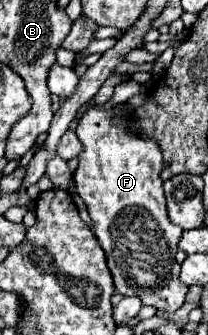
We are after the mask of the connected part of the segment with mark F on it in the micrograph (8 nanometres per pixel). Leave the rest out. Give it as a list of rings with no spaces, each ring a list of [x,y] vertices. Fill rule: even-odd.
[[[91,105],[81,117],[75,133],[83,143],[83,153],[79,155],[79,167],[73,177],[75,189],[77,195],[85,201],[87,211],[93,219],[93,233],[107,255],[107,265],[111,269],[115,289],[121,295],[137,295],[145,305],[153,305],[169,315],[183,305],[187,293],[187,285],[179,281],[179,263],[175,261],[177,241],[183,229],[175,227],[167,217],[163,181],[159,177],[163,165],[159,143],[151,141],[149,137],[139,137],[139,133],[133,133],[131,123],[135,111],[133,109],[117,111],[117,107],[119,105],[111,109],[101,109],[99,105]]]

